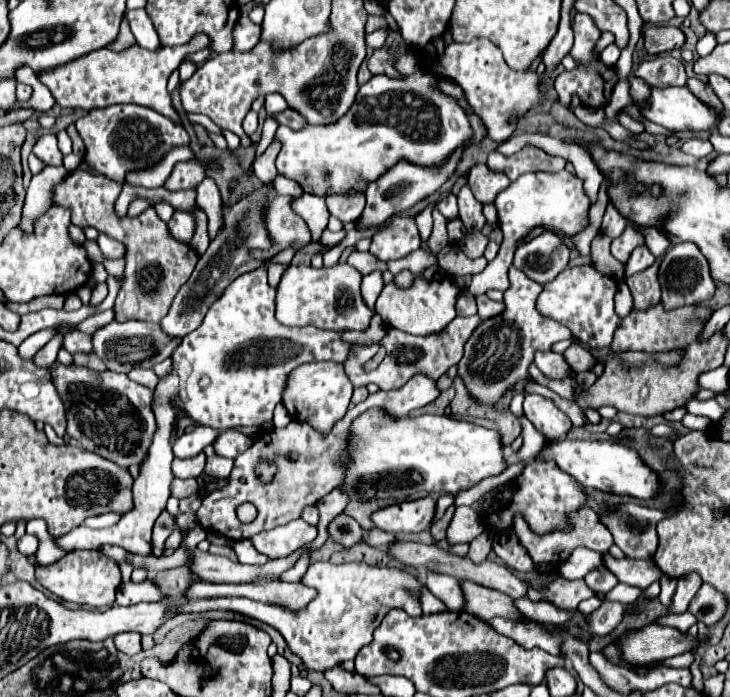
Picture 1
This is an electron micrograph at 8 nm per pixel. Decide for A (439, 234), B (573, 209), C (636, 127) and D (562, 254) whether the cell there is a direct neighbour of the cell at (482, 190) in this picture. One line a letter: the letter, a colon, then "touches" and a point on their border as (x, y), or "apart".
A: apart
B: touches (500, 192)
C: apart
D: apart

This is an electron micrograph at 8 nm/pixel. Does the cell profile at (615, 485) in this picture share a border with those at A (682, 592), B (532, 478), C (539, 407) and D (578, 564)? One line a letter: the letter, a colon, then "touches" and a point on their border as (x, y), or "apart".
A: apart
B: touches (561, 470)
C: touches (556, 438)
D: apart

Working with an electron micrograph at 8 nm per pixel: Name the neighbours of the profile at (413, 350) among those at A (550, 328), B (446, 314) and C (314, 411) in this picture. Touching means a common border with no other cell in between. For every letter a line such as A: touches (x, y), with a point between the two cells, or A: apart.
A: touches (467, 341)
B: touches (420, 335)
C: touches (348, 376)

